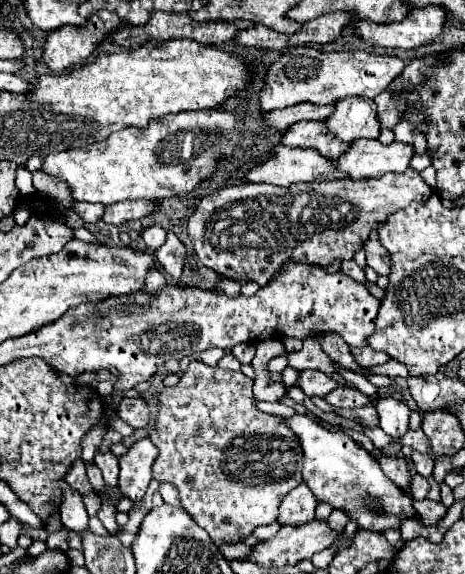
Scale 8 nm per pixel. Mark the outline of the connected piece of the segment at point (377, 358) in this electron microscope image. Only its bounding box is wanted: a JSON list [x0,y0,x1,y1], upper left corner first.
[350,346,390,366]

